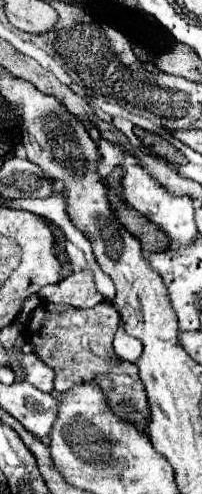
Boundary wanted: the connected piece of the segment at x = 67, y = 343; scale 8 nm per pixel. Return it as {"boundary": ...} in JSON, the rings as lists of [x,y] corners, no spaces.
{"boundary":[[[100,301],[90,309],[76,309],[70,305],[40,303],[32,317],[38,317],[38,329],[26,329],[24,337],[34,347],[34,355],[54,369],[54,391],[68,393],[74,385],[94,383],[102,389],[108,407],[124,423],[132,423],[138,431],[148,433],[148,397],[144,385],[138,377],[138,367],[134,363],[122,365],[122,359],[116,357],[112,339],[120,325],[120,315],[110,301]]]}

